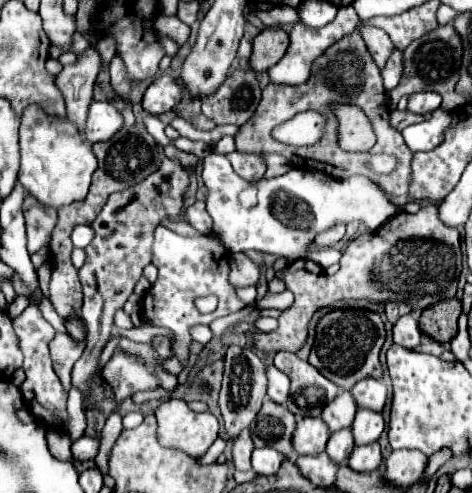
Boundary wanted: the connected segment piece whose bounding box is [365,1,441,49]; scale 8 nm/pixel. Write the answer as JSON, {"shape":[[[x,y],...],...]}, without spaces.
{"shape":[[[438,1],[426,2],[421,7],[414,7],[401,15],[373,17],[365,23],[373,23],[375,27],[383,29],[391,35],[391,41],[397,49],[405,49],[413,39],[419,39],[421,35],[425,35],[425,31],[437,27],[435,13],[440,5],[441,2]]]}

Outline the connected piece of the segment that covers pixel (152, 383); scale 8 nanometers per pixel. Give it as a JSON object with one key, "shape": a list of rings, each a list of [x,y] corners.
{"shape":[[[115,349],[107,365],[103,367],[103,379],[113,391],[115,403],[125,401],[137,391],[147,391],[157,387],[157,377],[149,371],[137,357]]]}

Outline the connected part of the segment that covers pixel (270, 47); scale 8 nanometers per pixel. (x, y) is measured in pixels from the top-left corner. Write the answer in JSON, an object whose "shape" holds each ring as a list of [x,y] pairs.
{"shape":[[[281,27],[263,29],[253,39],[253,51],[249,57],[249,69],[255,73],[263,73],[273,67],[287,51],[289,35]]]}

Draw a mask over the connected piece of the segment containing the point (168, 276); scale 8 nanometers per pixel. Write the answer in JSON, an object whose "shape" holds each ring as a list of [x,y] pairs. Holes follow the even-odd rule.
{"shape":[[[157,227],[155,229],[155,243],[153,243],[153,265],[159,269],[159,277],[150,289],[149,301],[143,307],[147,319],[151,319],[153,325],[161,325],[161,327],[169,327],[175,331],[175,355],[177,359],[181,359],[183,363],[187,363],[189,357],[189,327],[193,325],[209,325],[211,321],[215,321],[217,317],[235,313],[239,309],[245,307],[245,303],[241,299],[237,299],[233,287],[229,287],[227,281],[227,267],[229,267],[229,253],[227,249],[217,241],[215,235],[201,235],[195,239],[189,237],[181,237],[175,231],[167,229],[167,227]],[[217,293],[219,297],[219,307],[209,313],[209,315],[201,315],[195,307],[195,299],[197,297],[205,297]],[[156,298],[157,301],[153,299]]]}

